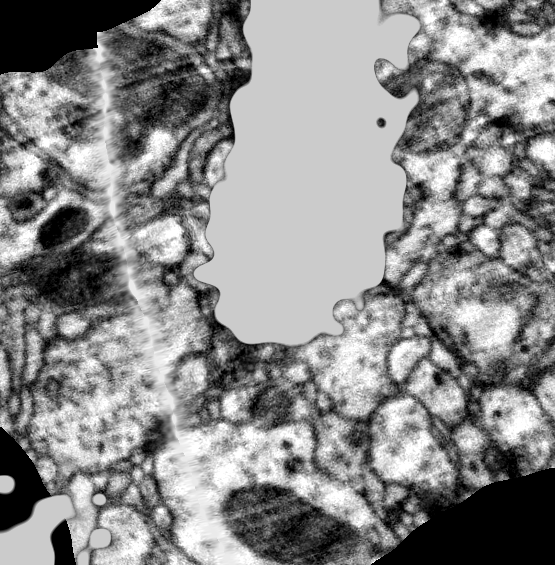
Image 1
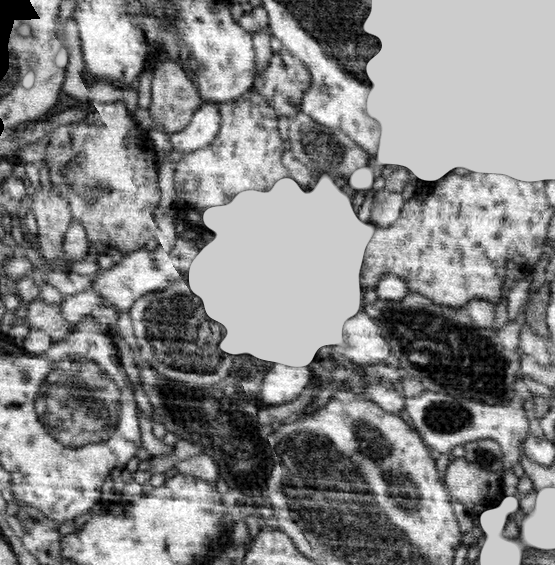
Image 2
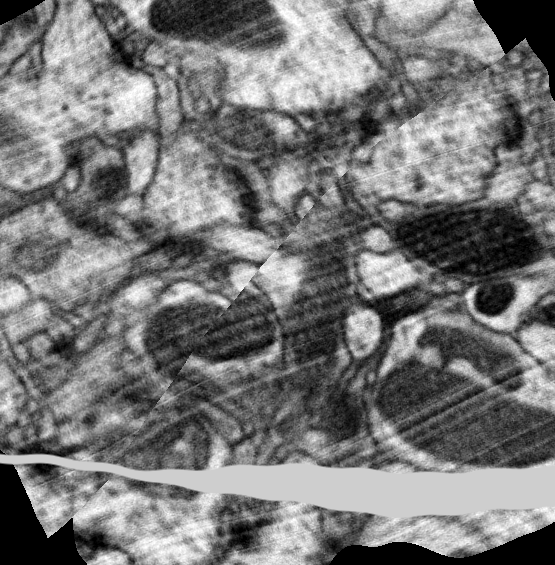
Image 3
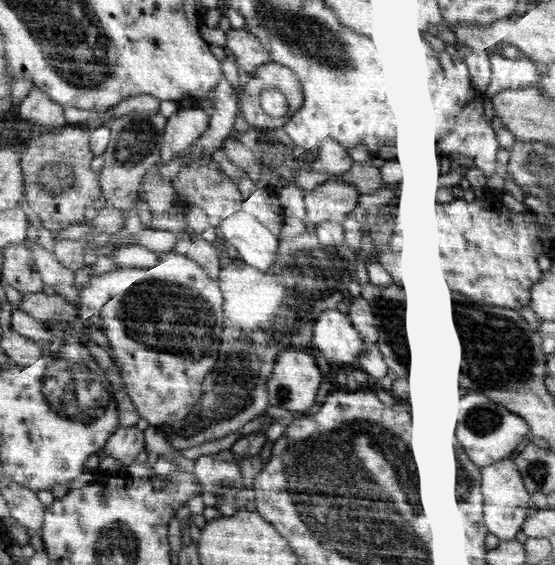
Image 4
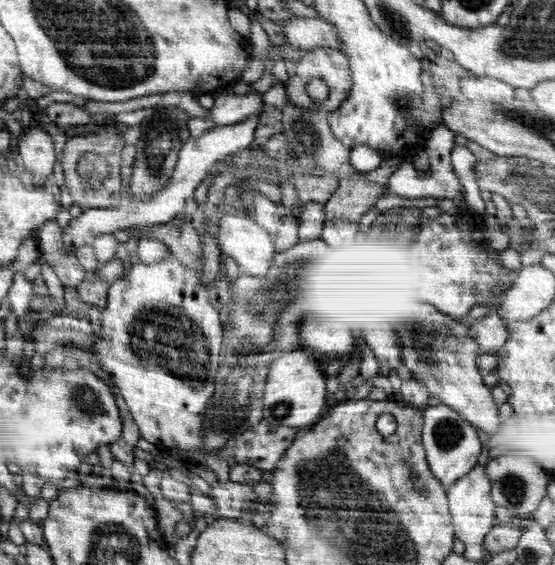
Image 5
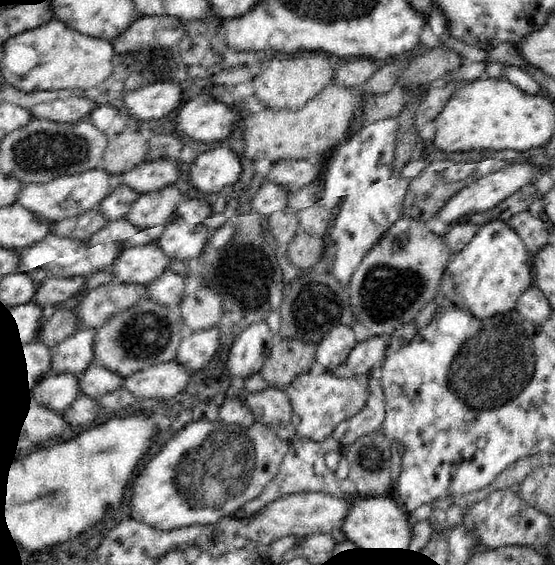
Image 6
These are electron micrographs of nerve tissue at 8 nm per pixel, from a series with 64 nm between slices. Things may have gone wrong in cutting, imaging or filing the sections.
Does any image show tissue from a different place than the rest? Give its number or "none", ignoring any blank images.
6

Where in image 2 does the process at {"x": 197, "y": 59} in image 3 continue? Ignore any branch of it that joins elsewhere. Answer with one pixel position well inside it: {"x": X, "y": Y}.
{"x": 285, "y": 84}

